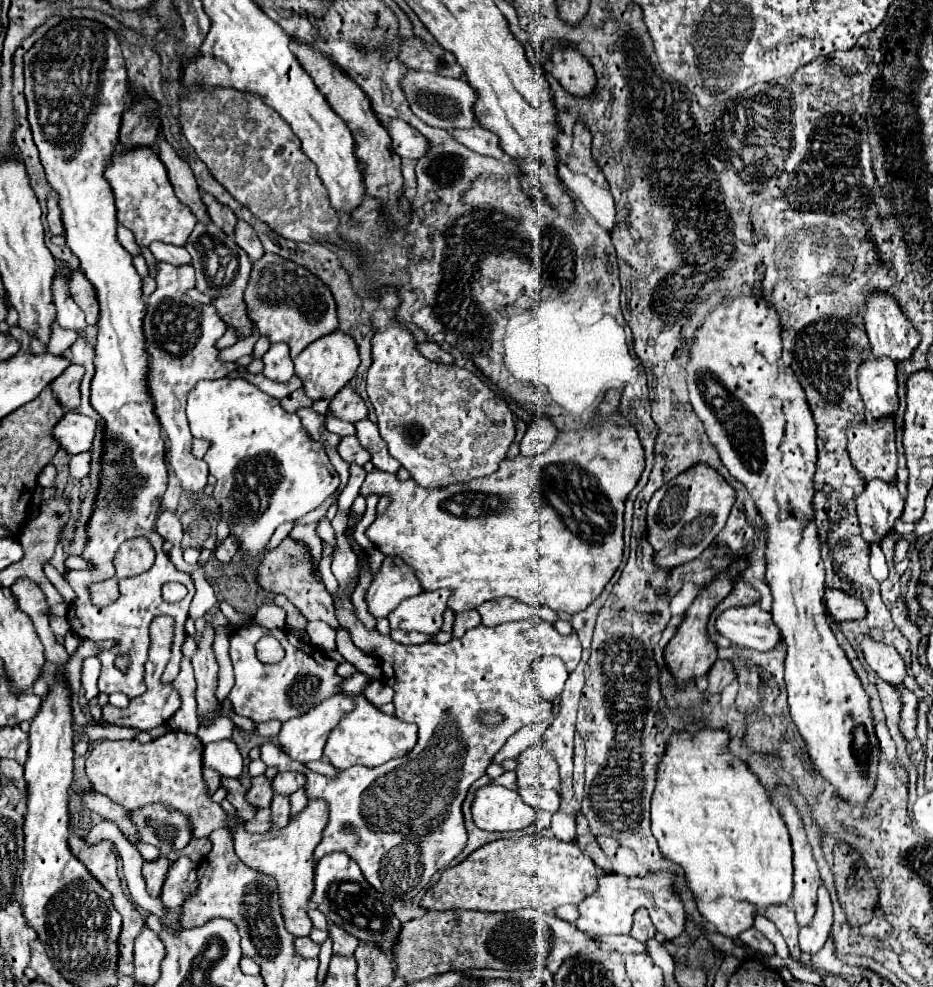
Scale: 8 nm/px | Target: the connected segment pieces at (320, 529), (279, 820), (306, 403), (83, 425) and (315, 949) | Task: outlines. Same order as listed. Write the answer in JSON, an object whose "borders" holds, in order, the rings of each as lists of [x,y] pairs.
{"borders":[[[[321,519],[318,522],[316,533],[322,540],[328,541],[332,545],[332,549],[336,549],[336,535],[334,535],[334,529],[328,519]]],[[[274,795],[272,799],[272,829],[280,829],[290,821],[290,797]]],[[[300,387],[300,389],[296,389],[292,395],[288,395],[288,397],[284,397],[282,401],[282,407],[286,409],[286,411],[290,411],[290,413],[294,413],[296,409],[300,409],[300,407],[310,407],[314,401],[304,393],[304,389]]],[[[66,413],[64,419],[54,427],[54,437],[70,455],[88,451],[94,443],[96,419],[90,419],[80,413]]],[[[310,937],[296,939],[296,953],[302,957],[316,957],[320,953],[320,945],[314,943]]]]}

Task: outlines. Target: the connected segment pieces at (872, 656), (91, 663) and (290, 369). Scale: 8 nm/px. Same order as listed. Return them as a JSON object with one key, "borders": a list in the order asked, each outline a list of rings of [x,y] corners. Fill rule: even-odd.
{"borders":[[[[862,637],[860,647],[866,657],[866,663],[880,679],[884,679],[888,685],[894,685],[894,687],[904,681],[906,665],[900,653],[892,645],[876,643],[870,637]]],[[[88,657],[82,665],[82,685],[86,689],[86,699],[94,699],[98,695],[98,675],[100,675],[100,659],[98,657]]],[[[272,343],[262,357],[264,375],[272,381],[288,381],[294,375],[294,361],[290,357],[290,347],[286,343]]]]}

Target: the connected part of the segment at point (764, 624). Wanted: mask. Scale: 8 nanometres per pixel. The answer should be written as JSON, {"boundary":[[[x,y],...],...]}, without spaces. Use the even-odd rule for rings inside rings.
{"boundary":[[[758,605],[724,611],[716,621],[716,629],[732,643],[746,649],[770,651],[780,643],[780,631],[772,615]]]}

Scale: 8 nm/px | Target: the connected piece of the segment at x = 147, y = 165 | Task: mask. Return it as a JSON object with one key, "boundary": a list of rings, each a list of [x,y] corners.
{"boundary":[[[118,147],[112,153],[112,161],[104,177],[108,179],[116,197],[118,223],[122,223],[134,233],[138,245],[148,247],[152,241],[186,245],[186,239],[192,233],[198,219],[174,195],[168,171],[164,163],[160,163],[158,151],[154,147],[132,147],[132,149]]]}

